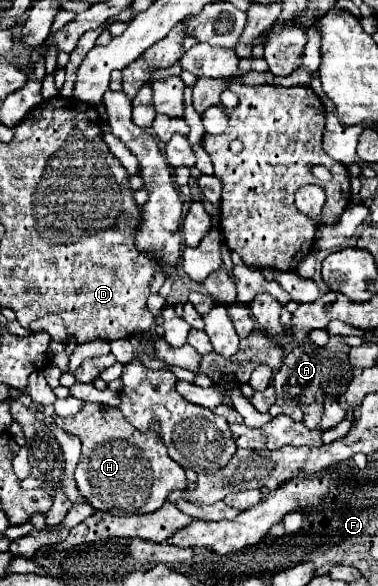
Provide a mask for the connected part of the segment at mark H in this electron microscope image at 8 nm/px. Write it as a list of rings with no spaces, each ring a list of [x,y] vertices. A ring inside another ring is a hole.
[[[86,403],[80,413],[58,417],[56,425],[82,441],[82,457],[74,477],[80,493],[98,511],[120,515],[152,513],[164,505],[170,491],[186,489],[188,485],[184,469],[168,457],[158,429],[140,433],[124,419],[118,407]]]

